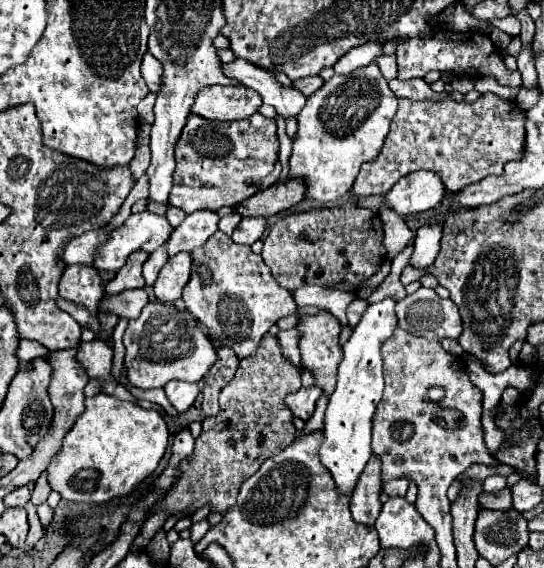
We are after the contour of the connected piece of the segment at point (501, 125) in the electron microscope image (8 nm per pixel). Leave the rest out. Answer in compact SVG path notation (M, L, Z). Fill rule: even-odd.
M492 93L482 95L474 103L400 99L380 155L364 163L352 191L360 197L384 195L400 177L418 169L440 173L446 189L452 193L488 175L502 175L504 163L522 157L524 123L526 113L520 107Z

